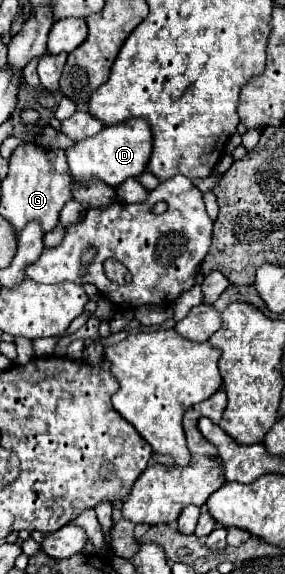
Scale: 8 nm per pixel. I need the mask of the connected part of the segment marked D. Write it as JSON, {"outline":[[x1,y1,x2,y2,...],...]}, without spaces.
{"outline":[[136,118,122,122,118,126,102,128,96,136,80,140,64,150,74,182,88,184,90,180,100,180,112,188,118,188,128,178,138,178,146,170,150,152,152,152,150,126,146,124,146,120]]}

